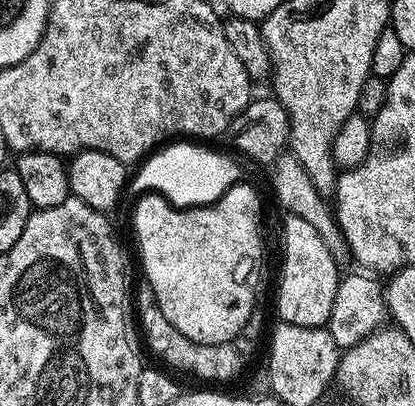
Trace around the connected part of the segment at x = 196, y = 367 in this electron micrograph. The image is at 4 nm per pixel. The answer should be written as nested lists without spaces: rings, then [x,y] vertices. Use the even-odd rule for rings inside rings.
[[[146,280],[139,282],[140,286],[134,289],[134,313],[138,318],[139,328],[142,330],[142,341],[156,357],[165,361],[163,364],[177,374],[189,373],[200,381],[232,381],[244,369],[244,357],[235,348],[235,344],[203,345],[194,343],[194,339],[186,339],[166,315],[162,315],[162,307],[154,299],[154,291]],[[177,369],[177,370],[176,370]],[[180,372],[180,373],[179,373]]]

